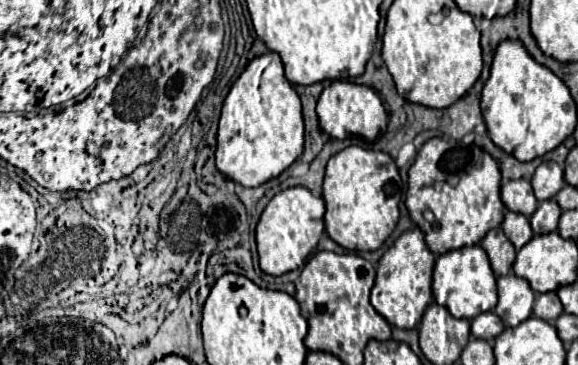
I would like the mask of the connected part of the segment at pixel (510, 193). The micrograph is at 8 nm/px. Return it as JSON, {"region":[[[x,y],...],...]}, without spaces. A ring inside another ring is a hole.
{"region":[[[517,179],[517,181],[507,181],[501,187],[501,201],[509,211],[523,213],[525,217],[531,217],[539,205],[537,197],[533,195],[531,183],[527,179]]]}

